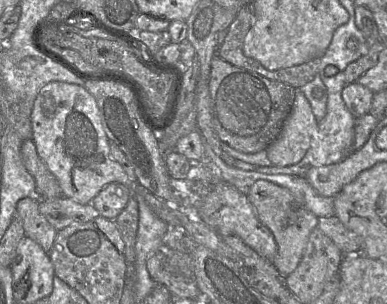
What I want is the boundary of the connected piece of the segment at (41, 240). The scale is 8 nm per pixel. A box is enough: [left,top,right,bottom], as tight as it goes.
[16,197,57,253]

